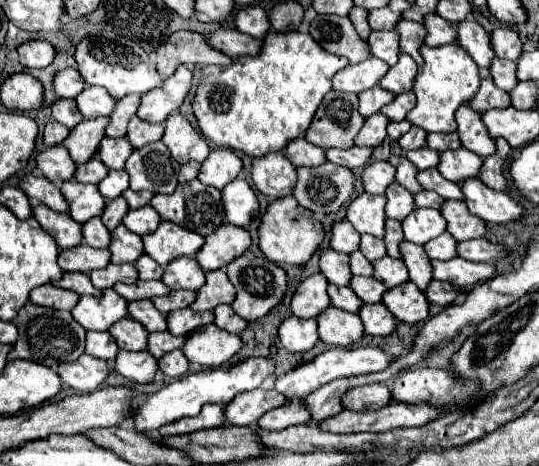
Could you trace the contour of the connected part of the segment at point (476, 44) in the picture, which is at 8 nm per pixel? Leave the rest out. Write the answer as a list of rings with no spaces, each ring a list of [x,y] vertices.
[[[473,19],[457,23],[457,43],[473,57],[479,67],[489,67],[493,49],[489,45],[489,33]]]

